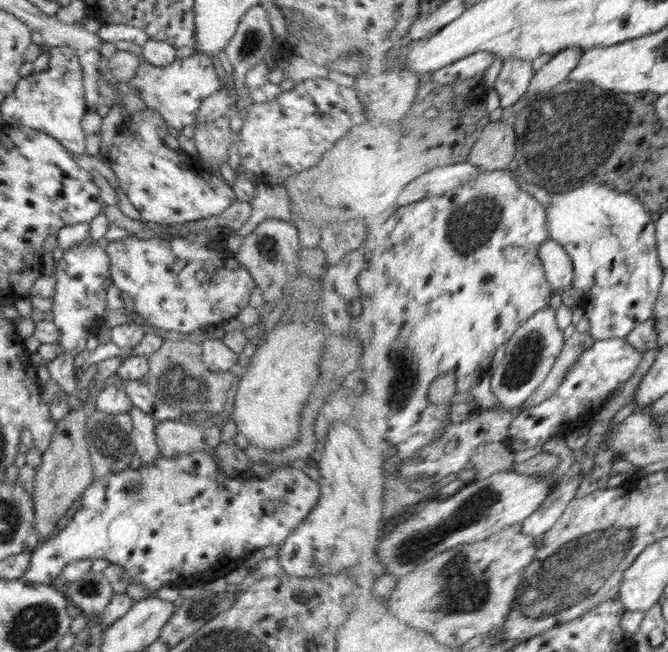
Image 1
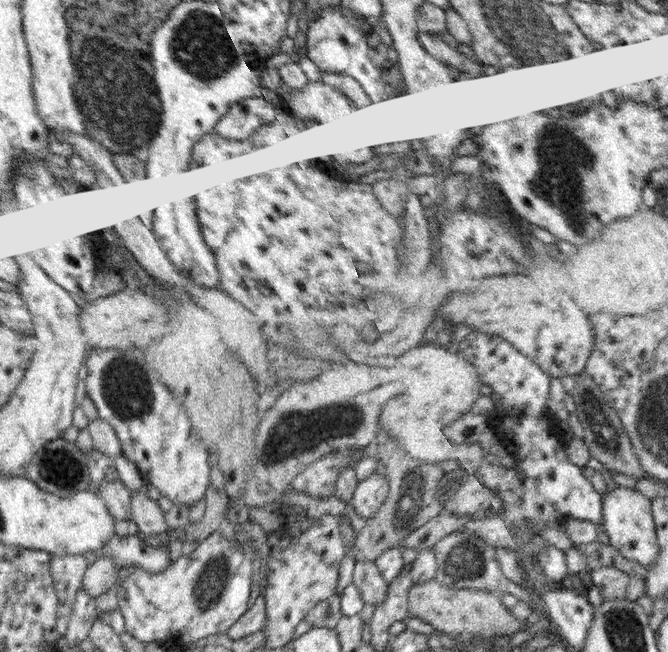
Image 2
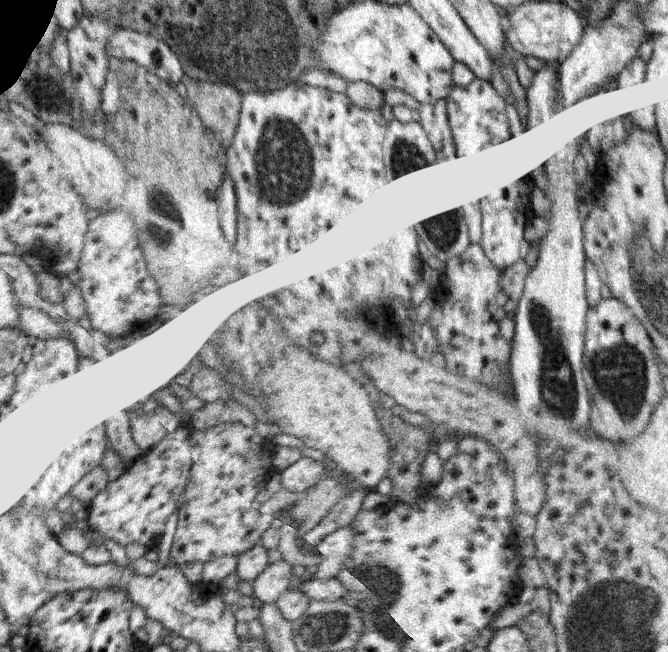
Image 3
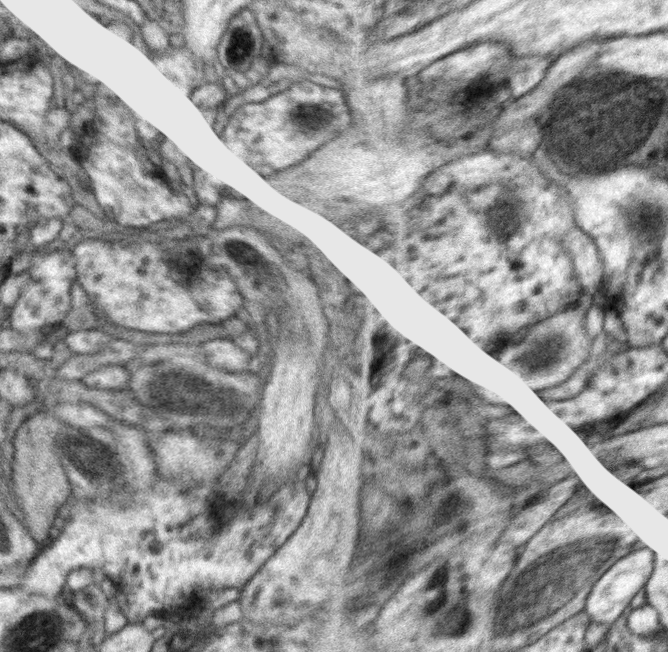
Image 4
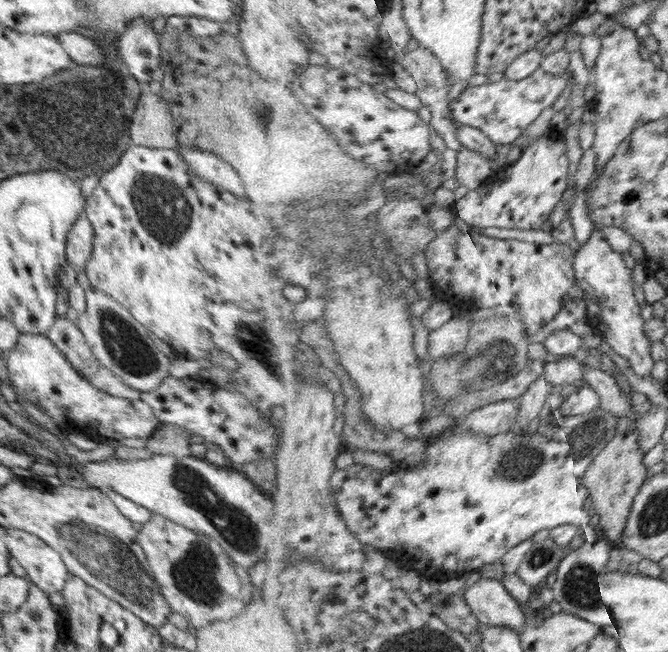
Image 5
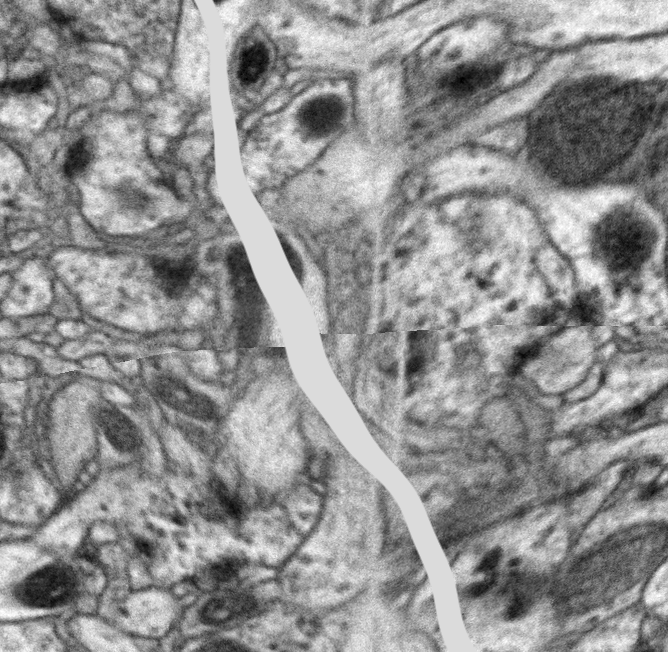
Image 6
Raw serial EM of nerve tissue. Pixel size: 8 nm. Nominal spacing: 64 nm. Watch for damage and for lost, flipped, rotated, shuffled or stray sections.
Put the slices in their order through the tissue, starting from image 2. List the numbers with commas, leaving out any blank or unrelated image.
2, 6, 4, 1, 5, 3

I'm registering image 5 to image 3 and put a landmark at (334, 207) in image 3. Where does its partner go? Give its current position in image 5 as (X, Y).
(180, 280)

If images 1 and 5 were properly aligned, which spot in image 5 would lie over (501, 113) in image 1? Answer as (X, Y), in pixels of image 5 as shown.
(149, 89)

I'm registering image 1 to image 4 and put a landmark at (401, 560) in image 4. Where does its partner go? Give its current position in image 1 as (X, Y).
(424, 540)

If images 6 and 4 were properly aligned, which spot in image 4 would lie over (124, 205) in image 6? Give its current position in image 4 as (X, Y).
(129, 195)

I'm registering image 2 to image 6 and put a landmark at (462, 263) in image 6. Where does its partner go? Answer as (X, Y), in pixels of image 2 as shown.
(260, 225)

